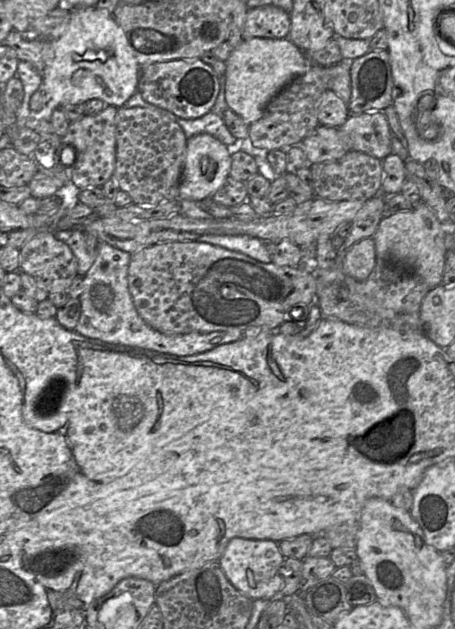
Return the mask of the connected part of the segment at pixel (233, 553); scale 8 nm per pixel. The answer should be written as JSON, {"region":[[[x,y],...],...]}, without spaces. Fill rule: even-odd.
{"region":[[[236,537],[228,542],[218,564],[229,582],[238,591],[253,600],[271,601],[279,595],[284,585],[280,574],[284,560],[285,557],[281,553],[278,543],[273,540]]]}

